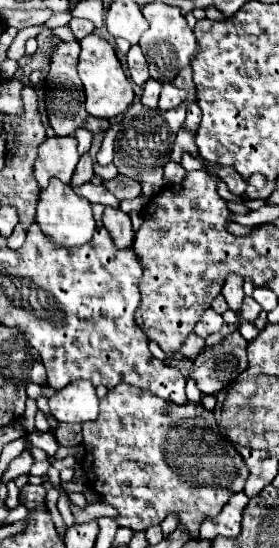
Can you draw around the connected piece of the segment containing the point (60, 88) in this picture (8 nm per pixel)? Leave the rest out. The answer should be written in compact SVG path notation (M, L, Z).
M62 42L54 48L54 54L52 54L50 72L46 76L46 110L48 110L50 126L54 128L56 136L70 136L70 134L74 134L76 128L88 128L96 134L96 132L106 130L110 126L108 120L94 118L84 108L82 82L80 82L78 70L76 70L78 56L80 56L80 44L78 42Z

